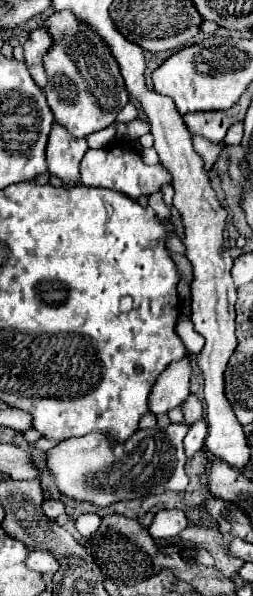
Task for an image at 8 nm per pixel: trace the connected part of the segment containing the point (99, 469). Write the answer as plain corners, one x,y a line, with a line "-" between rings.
175,423
165,429
139,429
137,435
133,435
129,443
121,443
121,447
109,447
101,435
65,439
47,451
45,469
53,477
61,495
93,503
99,509
125,499
145,499
147,495
157,495
167,489
185,491
189,479
183,471
183,437
187,431
189,425

